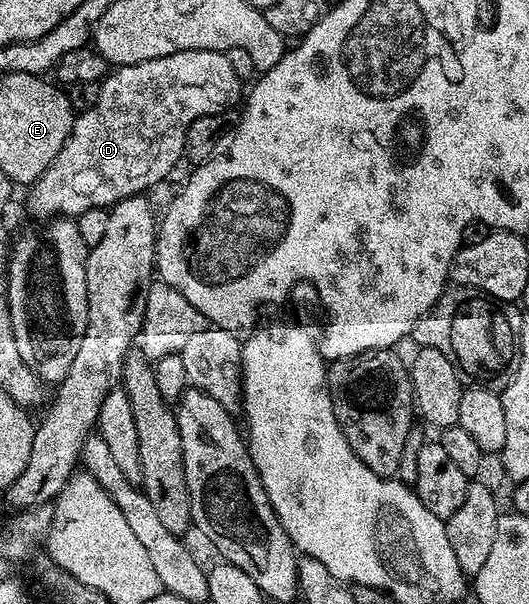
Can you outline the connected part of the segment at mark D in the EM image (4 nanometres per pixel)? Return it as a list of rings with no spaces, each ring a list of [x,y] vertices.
[[[184,50],[177,52],[171,56],[164,58],[156,58],[148,62],[140,62],[139,64],[123,64],[115,67],[113,71],[101,81],[98,89],[98,97],[96,98],[96,106],[92,106],[88,110],[77,113],[72,126],[72,134],[64,142],[64,146],[60,150],[60,154],[56,154],[56,158],[48,166],[48,170],[44,170],[44,174],[39,180],[34,181],[29,189],[30,197],[26,200],[26,208],[34,216],[39,216],[39,221],[46,222],[51,218],[77,218],[80,214],[84,214],[84,210],[92,210],[93,208],[109,209],[118,201],[128,198],[129,196],[137,196],[139,194],[149,193],[149,188],[153,184],[158,184],[174,167],[178,164],[178,159],[183,159],[186,151],[186,131],[188,126],[192,126],[192,122],[201,116],[217,116],[225,113],[225,108],[230,108],[234,103],[239,103],[240,97],[244,92],[243,81],[238,79],[236,70],[232,70],[232,64],[228,62],[226,53],[213,52],[212,50]]]

